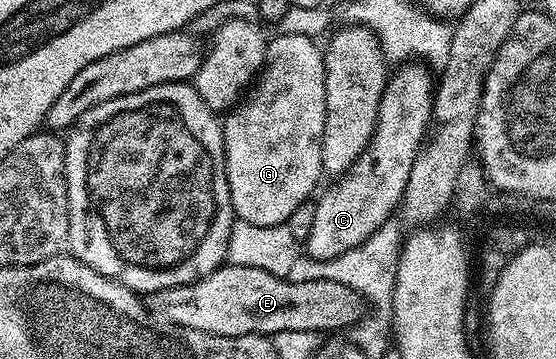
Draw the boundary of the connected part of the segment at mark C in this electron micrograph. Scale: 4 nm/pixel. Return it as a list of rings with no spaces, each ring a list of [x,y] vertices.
[[[405,62],[398,68],[401,69],[394,76],[392,73],[386,79],[375,134],[367,146],[367,150],[349,167],[349,171],[344,176],[333,182],[325,193],[322,191],[316,197],[315,222],[311,227],[310,236],[303,242],[304,255],[306,252],[313,260],[331,262],[339,254],[359,247],[365,240],[373,239],[375,230],[379,230],[379,226],[383,226],[383,222],[391,219],[401,203],[407,186],[407,178],[411,178],[411,166],[429,131],[429,122],[433,114],[435,80],[432,75],[429,77],[430,69],[421,62]]]

